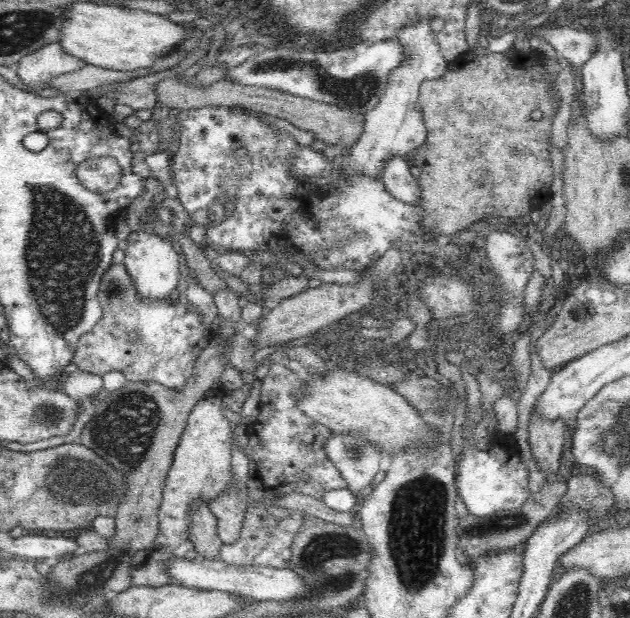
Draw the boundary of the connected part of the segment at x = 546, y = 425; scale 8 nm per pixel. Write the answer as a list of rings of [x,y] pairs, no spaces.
[[[531,412],[529,434],[527,440],[531,452],[537,460],[539,469],[544,473],[548,482],[554,479],[558,472],[560,458],[562,458],[562,445],[564,444],[564,430],[566,424],[560,418],[549,420]]]

